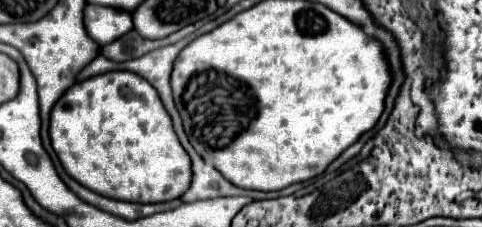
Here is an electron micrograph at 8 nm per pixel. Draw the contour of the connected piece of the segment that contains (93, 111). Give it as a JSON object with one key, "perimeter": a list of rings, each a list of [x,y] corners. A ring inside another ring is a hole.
{"perimeter":[[[128,70],[104,72],[70,86],[50,112],[50,140],[62,168],[76,182],[114,200],[148,204],[180,198],[180,192],[184,192],[192,178],[188,154],[178,142],[158,92],[144,78]]]}

